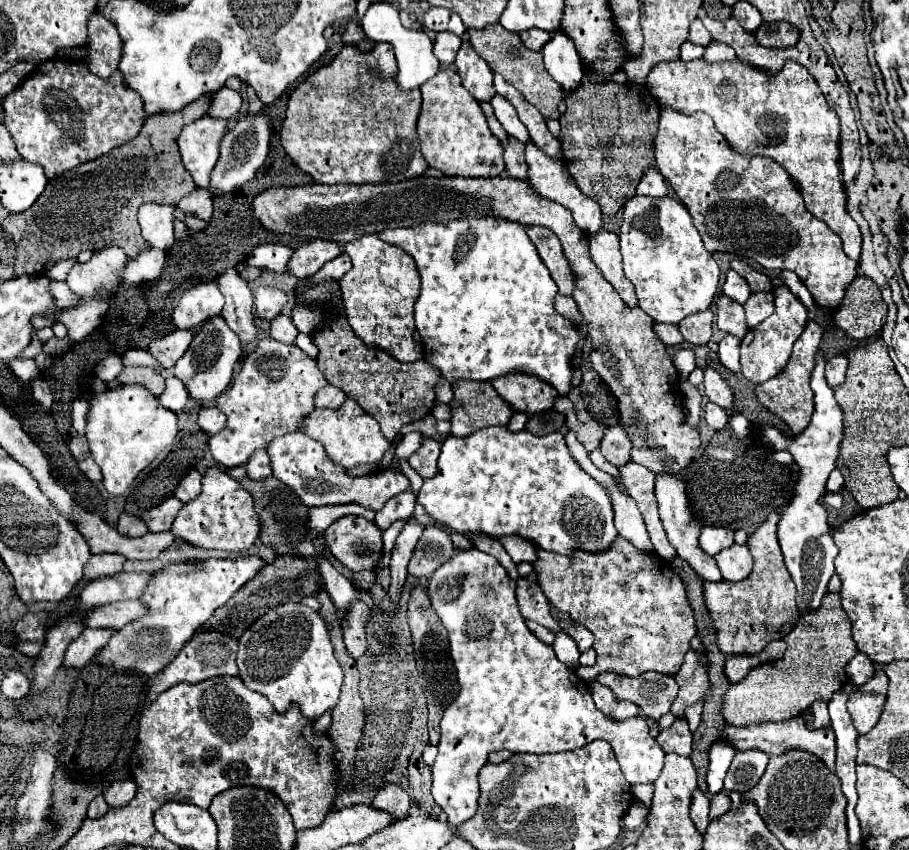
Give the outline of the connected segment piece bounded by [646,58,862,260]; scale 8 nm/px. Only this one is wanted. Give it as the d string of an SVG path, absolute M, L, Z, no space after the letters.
M692 60L692 62L660 62L656 64L648 78L646 86L650 94L668 108L676 108L680 114L694 114L694 112L704 112L712 116L716 128L724 134L724 138L730 142L730 146L740 152L740 154L760 154L760 156L770 156L774 158L780 166L788 170L788 174L798 182L800 194L806 202L806 208L826 222L830 230L834 230L844 244L844 252L848 258L858 260L860 250L862 250L862 234L858 224L850 218L846 210L846 188L840 178L840 118L838 114L826 104L826 98L822 90L816 86L816 80L804 66L800 66L796 60L788 60L784 68L776 74L768 74L760 68L754 68L750 64L744 64L740 60L732 62L716 62L708 64L706 60Z

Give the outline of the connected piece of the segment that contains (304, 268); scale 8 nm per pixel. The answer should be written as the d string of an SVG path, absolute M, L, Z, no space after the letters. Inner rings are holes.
M312 240L302 244L294 250L290 262L288 262L288 274L296 276L298 280L314 276L326 262L342 254L342 246L330 242L330 240Z

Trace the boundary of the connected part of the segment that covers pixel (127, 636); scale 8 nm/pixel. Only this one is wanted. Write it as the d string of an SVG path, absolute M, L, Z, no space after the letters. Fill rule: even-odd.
M254 554L224 560L178 562L158 570L140 596L140 602L146 606L144 618L136 618L136 622L112 634L110 642L96 656L96 662L114 672L140 672L144 676L162 672L178 656L184 644L208 622L214 610L224 606L262 566L264 560Z

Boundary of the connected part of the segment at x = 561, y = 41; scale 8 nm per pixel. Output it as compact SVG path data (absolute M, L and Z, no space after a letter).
M554 34L550 42L542 48L544 64L548 74L564 88L574 90L582 82L582 68L580 68L580 56L576 54L576 46L568 38L568 34Z

